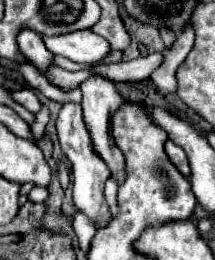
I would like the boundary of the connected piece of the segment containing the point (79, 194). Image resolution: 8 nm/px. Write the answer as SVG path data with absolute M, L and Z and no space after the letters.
M65 103L61 107L61 113L57 117L57 135L59 135L63 155L69 159L71 171L73 171L73 201L75 201L79 211L97 219L97 229L101 229L111 219L109 207L107 207L105 197L103 197L103 185L111 173L109 173L109 167L105 165L105 161L93 149L93 141L91 141L87 127L85 127L83 109L79 103Z

